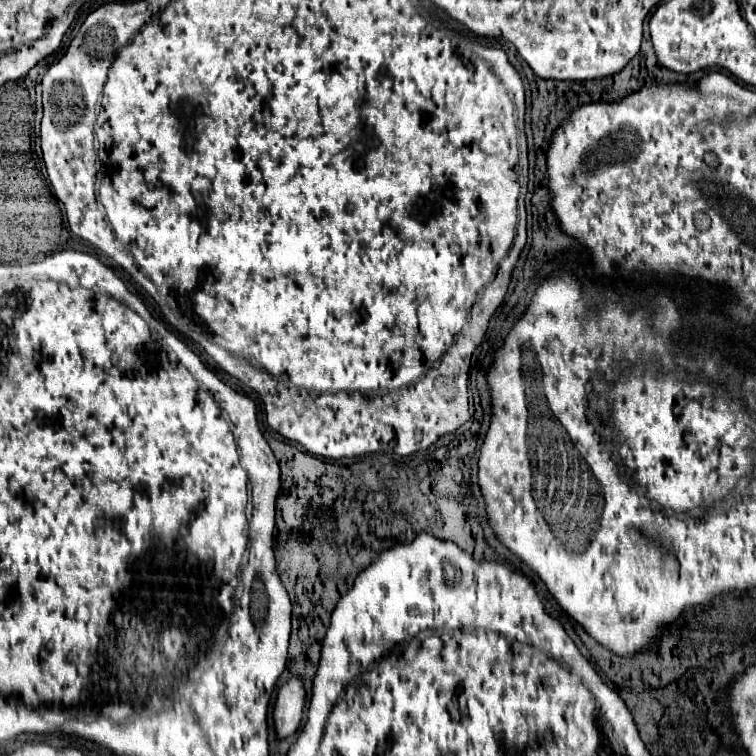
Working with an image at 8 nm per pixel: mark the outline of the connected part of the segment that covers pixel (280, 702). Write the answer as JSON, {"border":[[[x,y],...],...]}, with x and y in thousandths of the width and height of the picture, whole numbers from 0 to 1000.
{"border":[[[385,896],[377,906],[372,906],[361,933],[361,959],[366,978],[380,978],[393,967],[401,933],[403,933],[401,903],[396,896]]]}

